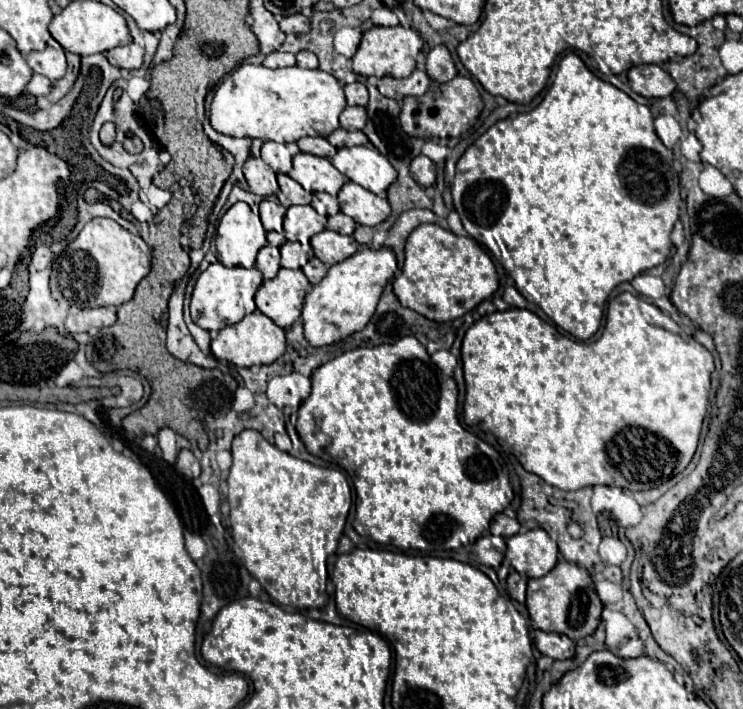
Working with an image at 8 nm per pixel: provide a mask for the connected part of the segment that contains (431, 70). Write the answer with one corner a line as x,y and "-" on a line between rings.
436,46
430,50
426,58
426,72
432,80
438,82
448,82
456,76
456,66
446,46

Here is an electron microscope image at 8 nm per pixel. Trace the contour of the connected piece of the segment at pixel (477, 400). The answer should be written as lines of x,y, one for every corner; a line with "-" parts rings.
630,292
618,294
608,304
608,318
602,336
596,342
578,342
564,334
560,334
552,324
540,320
530,310
520,308
508,308
504,312
494,312
490,316
480,318
476,324
472,324
464,336
462,342
462,368
464,368
464,380
466,380
466,400
464,400
464,422
468,426
478,426
484,432
494,434
496,438
504,440
512,454
518,458
518,462
532,474
540,476
546,484
556,486
560,490
580,490
586,486
606,484
606,486
618,486
626,490
650,490
654,486
660,486
668,482
672,476
680,474
692,460
702,422
708,410
708,394
710,394
710,374
714,370
714,358
712,354
698,344
692,336
682,336
680,326
666,316
658,306
648,304

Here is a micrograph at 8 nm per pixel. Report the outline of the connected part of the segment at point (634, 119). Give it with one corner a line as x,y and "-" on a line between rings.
574,52
566,54
560,64
558,72
542,98
542,102
524,114
518,114
516,118
506,118
490,126
458,160
456,164
456,178
452,184
452,198
454,208
462,218
462,224
466,232
480,244
484,244
492,256
498,260
508,272
518,292
528,300
538,304
548,318
552,318
560,328
564,328
568,334
572,334
578,340
588,340
596,334
600,328
600,320
604,314
604,302
608,294
614,290
614,286
622,282
630,282
634,276
638,276
644,270
650,270
658,264
662,264
670,254
670,232
678,220
678,206
680,206
680,182
676,174
674,182
674,166
672,166
674,154
670,148
662,144
662,140
656,136
654,130
654,118
652,112
644,106
634,102
626,92
618,90
610,82
600,80
594,76
582,58

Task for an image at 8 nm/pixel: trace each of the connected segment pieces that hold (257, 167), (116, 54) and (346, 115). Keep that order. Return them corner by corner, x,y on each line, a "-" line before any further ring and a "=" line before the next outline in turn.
254,156
248,158
242,170
252,194
268,198
280,190
277,174
268,168
268,164
262,162
262,158
254,158
=
126,44
126,46
118,46
110,52
112,64
116,64
118,68
124,70
134,70
142,66
142,58
144,58
144,50
138,44
=
346,106
340,114
340,126
344,130
362,130
366,124
366,108
364,106

